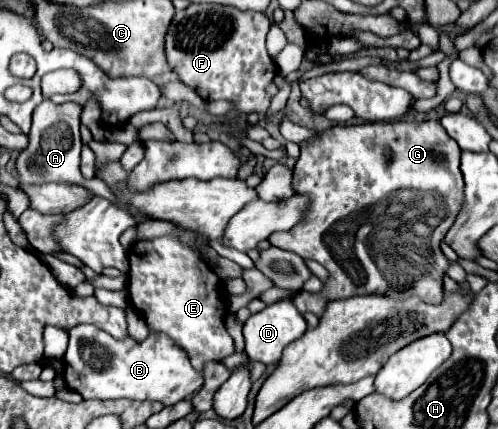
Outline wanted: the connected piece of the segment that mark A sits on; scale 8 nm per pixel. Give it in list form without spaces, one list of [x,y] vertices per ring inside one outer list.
[[[44,100],[40,106],[36,106],[32,114],[32,128],[28,134],[28,146],[18,154],[16,158],[16,172],[20,184],[44,184],[44,182],[66,182],[66,184],[78,184],[90,188],[94,194],[100,194],[112,204],[118,205],[115,194],[102,182],[88,182],[80,174],[80,112],[82,106],[74,102],[66,104],[54,104],[50,100]]]

